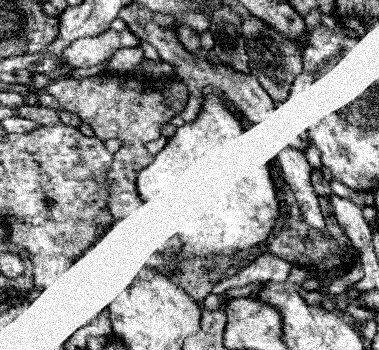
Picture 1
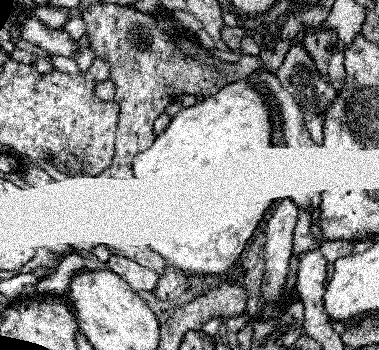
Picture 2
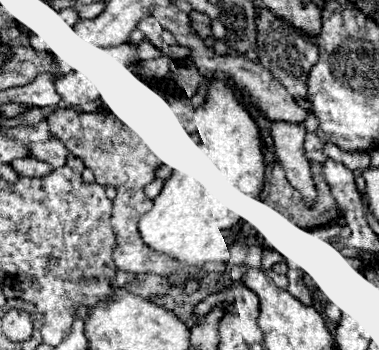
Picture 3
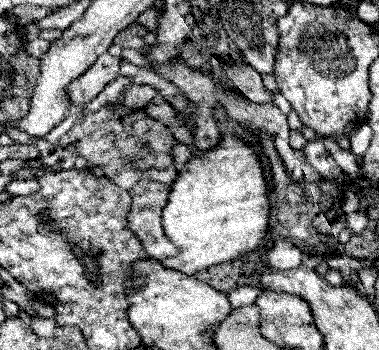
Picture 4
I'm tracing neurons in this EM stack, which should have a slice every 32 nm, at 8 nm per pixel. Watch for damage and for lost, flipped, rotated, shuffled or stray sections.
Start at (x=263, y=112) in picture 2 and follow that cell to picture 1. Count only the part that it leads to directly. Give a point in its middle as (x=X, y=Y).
(x=226, y=200)

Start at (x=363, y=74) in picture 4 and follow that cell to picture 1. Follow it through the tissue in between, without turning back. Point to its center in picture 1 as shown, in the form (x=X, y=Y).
(x=352, y=120)

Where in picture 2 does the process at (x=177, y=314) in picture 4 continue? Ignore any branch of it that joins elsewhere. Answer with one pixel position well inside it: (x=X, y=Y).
(x=120, y=321)

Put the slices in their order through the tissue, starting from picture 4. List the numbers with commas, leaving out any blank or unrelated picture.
4, 1, 3, 2

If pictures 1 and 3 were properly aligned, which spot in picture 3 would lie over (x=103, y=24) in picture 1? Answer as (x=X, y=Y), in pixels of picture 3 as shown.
(x=123, y=35)

